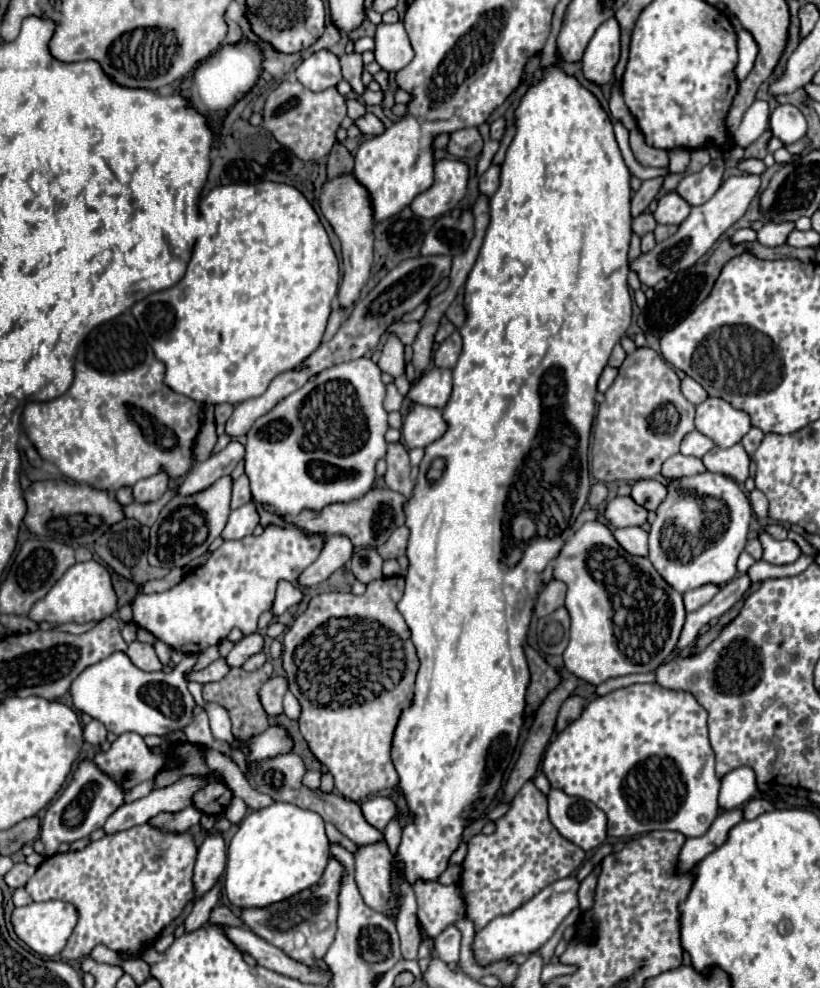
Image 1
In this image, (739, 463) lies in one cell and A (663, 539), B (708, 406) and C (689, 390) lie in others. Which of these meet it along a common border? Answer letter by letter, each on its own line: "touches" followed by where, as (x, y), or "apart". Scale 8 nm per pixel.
A: touches (724, 475)
B: touches (726, 447)
C: apart

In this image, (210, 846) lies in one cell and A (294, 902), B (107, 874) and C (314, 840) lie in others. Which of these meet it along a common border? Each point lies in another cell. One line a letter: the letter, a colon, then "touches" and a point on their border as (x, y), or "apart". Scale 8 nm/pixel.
A: apart
B: touches (192, 875)
C: touches (225, 863)

